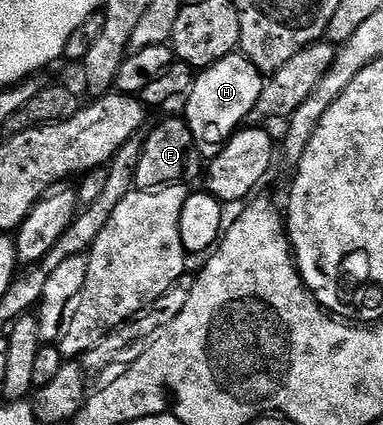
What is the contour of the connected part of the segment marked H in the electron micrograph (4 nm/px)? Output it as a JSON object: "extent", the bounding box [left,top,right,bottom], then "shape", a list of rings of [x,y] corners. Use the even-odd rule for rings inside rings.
{"extent":[184,54,263,149],"shape":[[[241,54],[226,56],[210,68],[201,69],[185,97],[184,119],[199,145],[217,149],[250,120],[250,112],[262,93],[263,73]]]}

